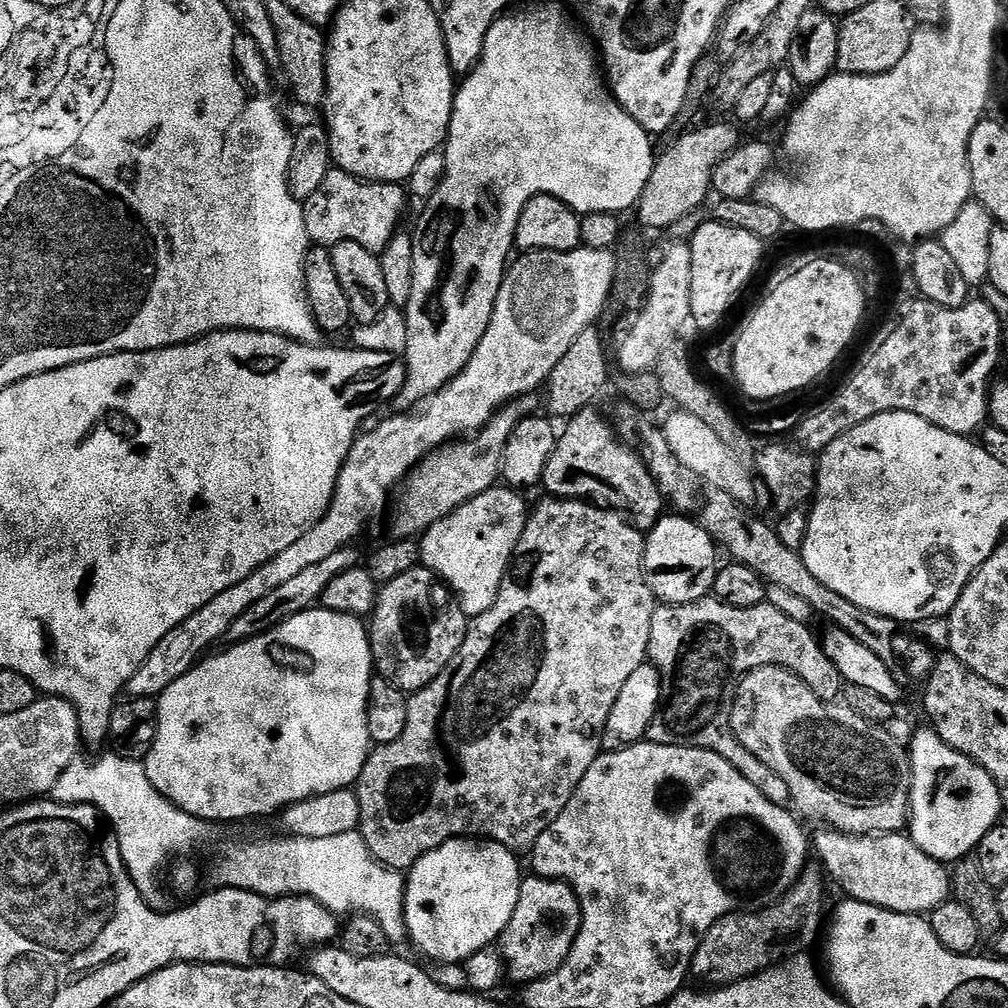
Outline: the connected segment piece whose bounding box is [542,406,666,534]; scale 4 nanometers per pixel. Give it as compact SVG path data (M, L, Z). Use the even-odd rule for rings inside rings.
M589 406L577 416L571 417L568 424L559 433L556 445L549 454L549 460L545 464L542 477L542 488L545 488L547 495L562 500L586 500L598 502L601 508L610 508L621 514L627 514L635 528L647 534L652 527L665 515L666 501L661 492L656 490L656 484L652 481L652 475L648 473L639 451L627 448L624 444L616 441L617 429L611 423L609 425L598 413L595 407Z

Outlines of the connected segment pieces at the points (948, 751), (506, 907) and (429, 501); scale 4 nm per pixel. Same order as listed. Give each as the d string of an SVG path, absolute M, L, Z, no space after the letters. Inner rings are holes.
M934 730L920 732L916 740L928 752L912 752L912 802L907 831L912 840L930 858L941 862L959 862L986 838L991 828L1001 823L1002 798L994 778L982 766L966 758L958 750L946 746Z
M483 838L448 840L442 846L422 854L418 858L418 862L413 864L407 873L404 885L404 924L408 927L408 940L410 944L413 944L428 960L437 960L440 964L456 964L456 966L463 965L464 961L468 960L478 950L495 945L499 941L501 934L506 930L506 926L518 906L522 875L520 876L520 864L516 860L519 860L517 853L511 852L506 846L495 844L493 840Z
M535 395L511 400L498 412L494 412L488 425L471 438L460 438L437 448L421 464L416 465L395 489L396 505L392 508L392 532L396 540L419 538L434 522L446 518L458 506L478 498L486 490L497 487L501 479L501 464L506 444L515 427L537 410Z

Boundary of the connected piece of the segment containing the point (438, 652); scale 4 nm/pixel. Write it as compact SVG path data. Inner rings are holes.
M417 566L394 578L379 589L370 617L372 662L379 679L389 680L405 694L434 682L460 655L469 623L448 585L429 568Z

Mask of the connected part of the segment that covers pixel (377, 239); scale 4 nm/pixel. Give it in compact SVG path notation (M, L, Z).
M338 167L328 169L326 178L318 185L318 190L310 194L308 200L303 201L306 234L313 245L331 250L338 242L358 242L358 246L366 246L366 250L381 253L384 247L394 238L394 234L401 227L400 219L404 216L410 196L400 184L379 184L377 180L359 180L346 170Z

